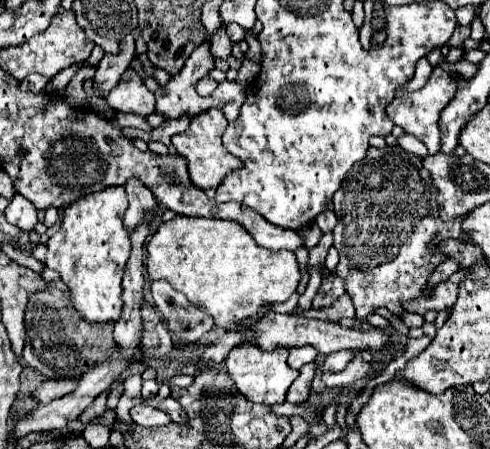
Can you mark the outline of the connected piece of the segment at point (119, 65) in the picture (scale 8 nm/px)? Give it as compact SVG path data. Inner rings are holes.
M131 33L121 39L117 55L111 55L111 53L103 55L103 59L97 67L97 75L95 75L95 87L99 89L99 93L103 97L107 97L109 91L117 85L117 81L121 79L125 69L131 65L133 57L135 57L135 39Z

